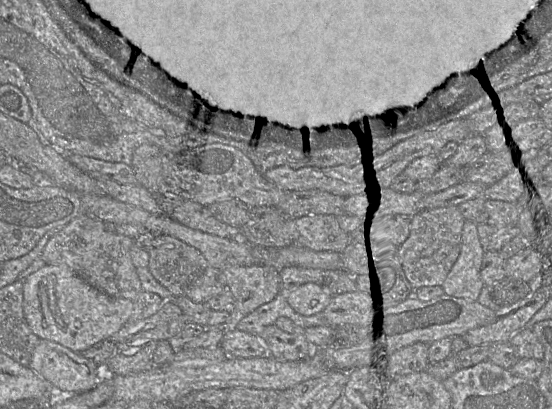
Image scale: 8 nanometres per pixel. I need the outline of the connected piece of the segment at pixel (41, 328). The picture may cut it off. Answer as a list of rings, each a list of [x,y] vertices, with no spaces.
[[[46,264],[24,280],[23,313],[31,331],[77,353],[117,333],[129,321],[134,306],[133,300],[107,296],[63,264]]]

